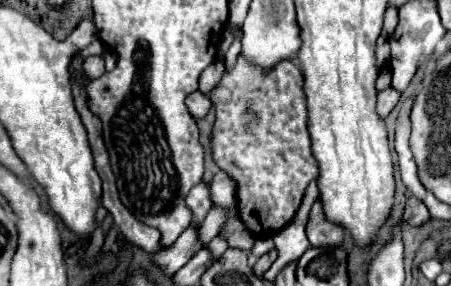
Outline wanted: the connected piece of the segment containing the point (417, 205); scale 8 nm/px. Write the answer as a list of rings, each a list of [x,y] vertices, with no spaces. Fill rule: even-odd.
[[[407,196],[407,204],[405,204],[405,214],[403,220],[413,224],[413,226],[421,226],[429,220],[429,210],[421,200],[415,200],[415,196]]]

